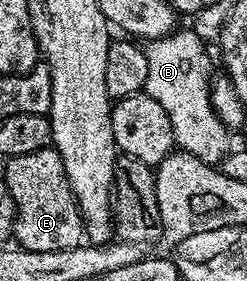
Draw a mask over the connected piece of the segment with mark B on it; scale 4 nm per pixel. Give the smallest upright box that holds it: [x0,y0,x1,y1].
[143,30,230,166]

